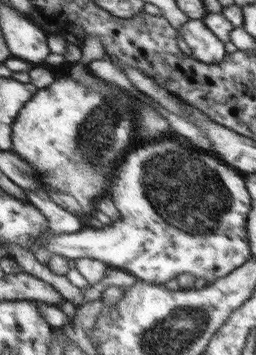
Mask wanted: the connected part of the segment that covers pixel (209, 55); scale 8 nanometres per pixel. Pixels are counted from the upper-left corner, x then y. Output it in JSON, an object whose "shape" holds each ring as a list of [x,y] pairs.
{"shape":[[[190,20],[180,29],[180,34],[193,51],[193,56],[208,65],[224,63],[229,56],[226,43],[210,29],[205,20]]]}

